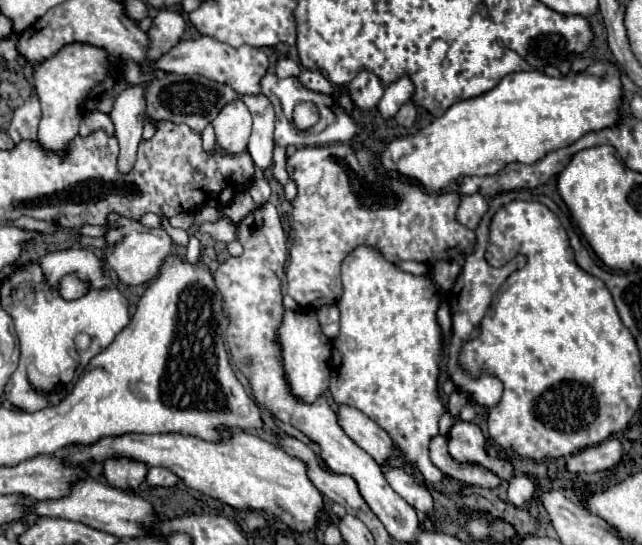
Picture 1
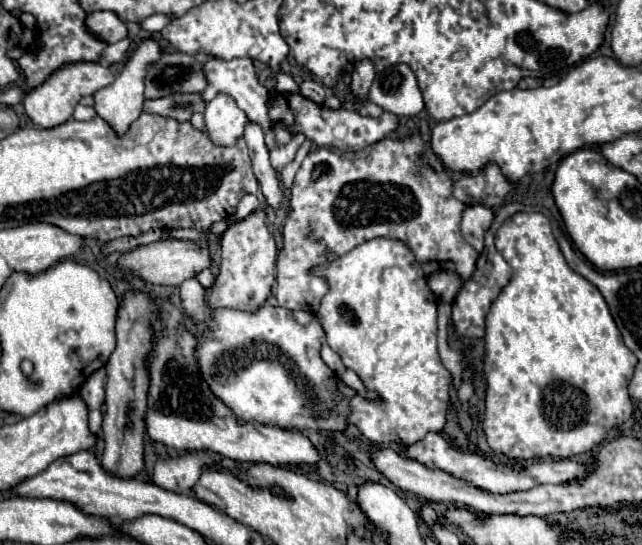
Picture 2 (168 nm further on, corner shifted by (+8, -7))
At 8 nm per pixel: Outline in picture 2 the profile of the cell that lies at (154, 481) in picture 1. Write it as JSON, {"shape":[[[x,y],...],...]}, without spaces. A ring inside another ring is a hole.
{"shape":[[[198,451],[198,453],[188,453],[184,457],[174,457],[168,461],[156,461],[152,481],[158,487],[164,487],[166,491],[176,491],[176,493],[188,493],[192,485],[198,481],[200,473],[204,467],[228,467],[234,469],[236,461],[220,457],[210,451]]]}

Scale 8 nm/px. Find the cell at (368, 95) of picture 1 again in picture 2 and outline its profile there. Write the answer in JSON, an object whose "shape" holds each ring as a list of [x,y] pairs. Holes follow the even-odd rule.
{"shape":[[[368,59],[356,63],[354,73],[352,73],[352,83],[350,83],[350,91],[358,101],[366,101],[368,99],[368,91],[372,87],[372,79],[374,79],[374,67]]]}

